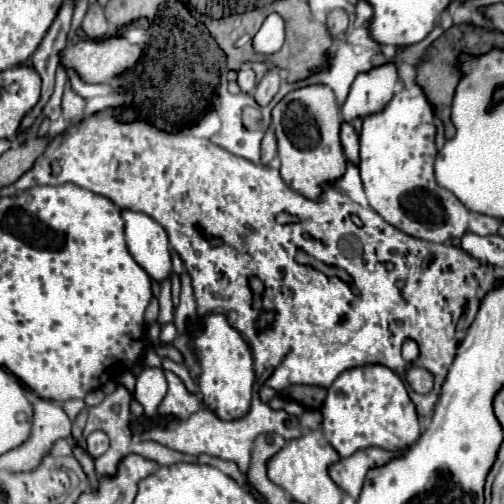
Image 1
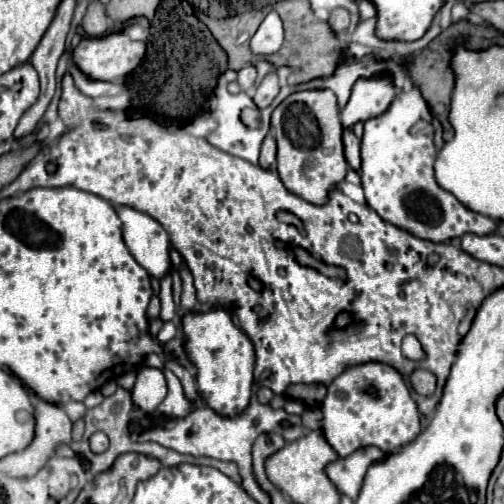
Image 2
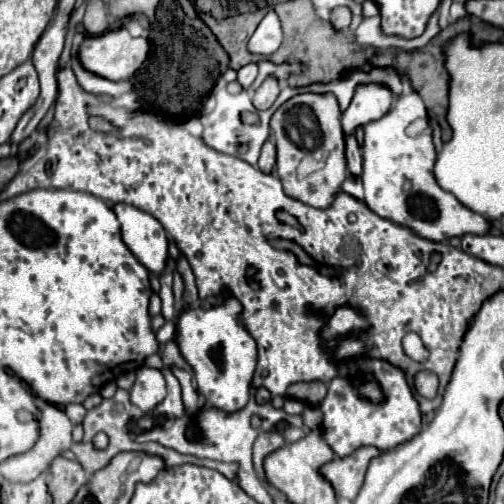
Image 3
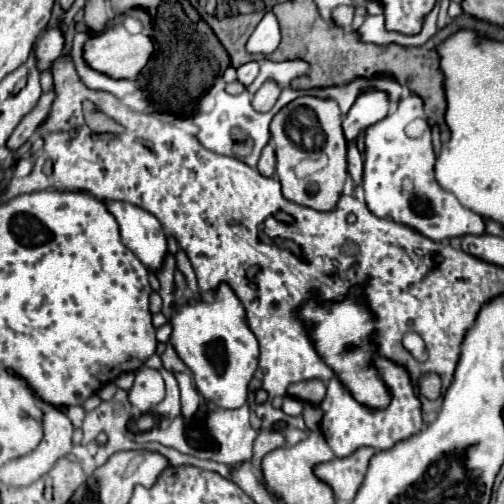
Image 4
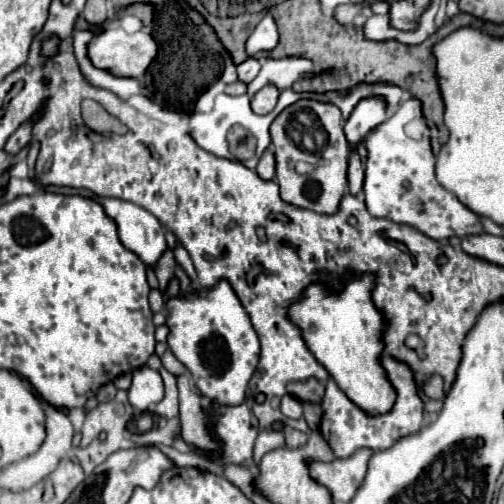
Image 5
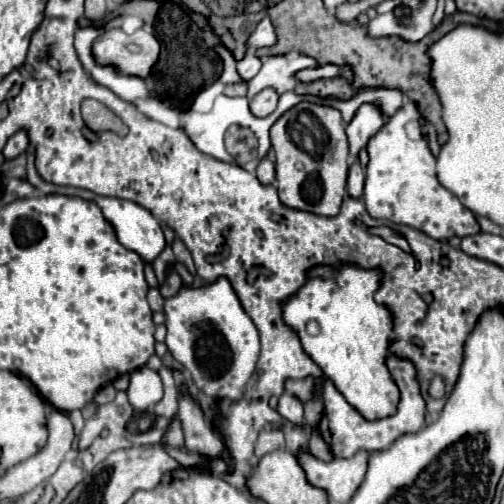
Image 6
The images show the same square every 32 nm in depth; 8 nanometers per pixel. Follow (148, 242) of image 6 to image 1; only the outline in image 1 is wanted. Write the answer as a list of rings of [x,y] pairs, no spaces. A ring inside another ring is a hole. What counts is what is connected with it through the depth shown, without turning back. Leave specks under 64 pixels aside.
[[[122,210],[122,218],[126,222],[126,244],[132,258],[152,280],[166,280],[172,274],[172,258],[164,228],[142,212]]]

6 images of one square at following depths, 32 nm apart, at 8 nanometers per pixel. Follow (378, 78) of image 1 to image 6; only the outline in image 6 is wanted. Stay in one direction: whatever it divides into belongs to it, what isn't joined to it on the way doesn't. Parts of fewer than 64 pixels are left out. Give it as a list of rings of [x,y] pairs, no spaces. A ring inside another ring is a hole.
[[[362,104],[356,110],[356,116],[346,124],[346,136],[350,142],[350,154],[352,158],[358,158],[360,148],[364,148],[386,122],[388,118],[382,114],[380,106],[376,104]]]

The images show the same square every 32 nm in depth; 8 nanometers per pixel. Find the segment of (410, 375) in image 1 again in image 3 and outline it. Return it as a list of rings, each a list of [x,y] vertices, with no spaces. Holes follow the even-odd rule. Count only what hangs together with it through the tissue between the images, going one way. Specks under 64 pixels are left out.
[[[422,370],[414,376],[414,386],[416,386],[416,392],[424,398],[434,398],[436,392],[438,392],[438,376],[434,372],[428,372],[428,370]]]

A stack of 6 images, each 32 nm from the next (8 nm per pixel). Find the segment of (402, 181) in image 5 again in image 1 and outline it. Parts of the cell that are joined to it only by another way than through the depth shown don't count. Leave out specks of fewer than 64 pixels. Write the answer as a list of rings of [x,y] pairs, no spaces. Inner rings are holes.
[[[418,84],[402,88],[384,110],[364,118],[358,168],[370,206],[392,226],[430,242],[446,242],[450,238],[460,238],[466,232],[496,234],[502,220],[468,210],[452,192],[438,186],[434,178],[434,136],[432,104],[428,104],[428,98]]]

